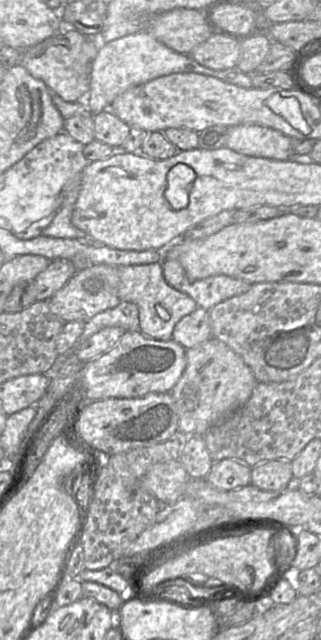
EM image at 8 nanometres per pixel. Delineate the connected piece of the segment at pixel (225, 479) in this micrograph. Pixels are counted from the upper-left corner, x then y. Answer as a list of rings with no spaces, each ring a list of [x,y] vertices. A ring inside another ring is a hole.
[[[235,459],[213,461],[205,479],[217,489],[234,490],[251,483],[251,467]]]

